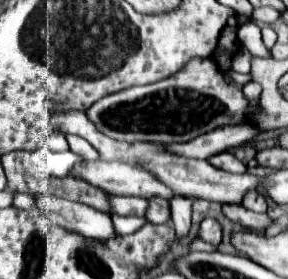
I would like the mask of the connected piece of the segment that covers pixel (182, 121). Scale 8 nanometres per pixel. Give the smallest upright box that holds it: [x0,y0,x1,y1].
[86,58,246,142]

